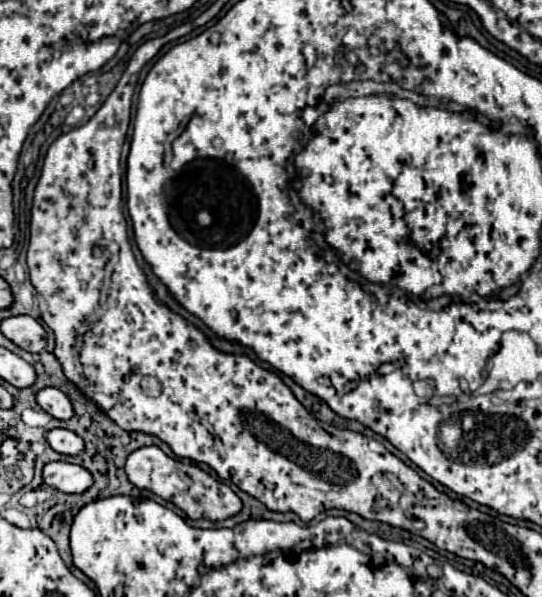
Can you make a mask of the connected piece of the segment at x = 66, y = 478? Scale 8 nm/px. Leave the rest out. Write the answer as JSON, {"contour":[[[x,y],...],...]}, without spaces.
{"contour":[[[48,462],[42,476],[48,486],[66,494],[82,494],[92,486],[92,474],[82,466],[68,462]]]}

